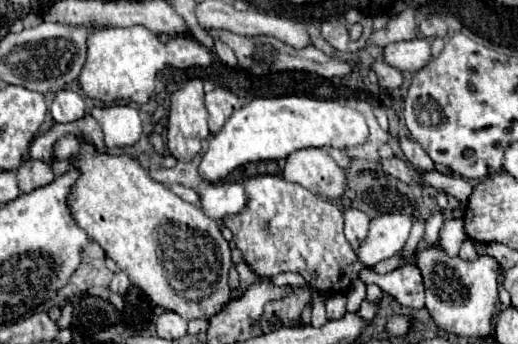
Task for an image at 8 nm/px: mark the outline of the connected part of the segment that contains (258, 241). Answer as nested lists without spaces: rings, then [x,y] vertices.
[[[259,175],[245,183],[249,203],[243,213],[225,217],[225,227],[233,233],[235,245],[245,253],[245,263],[259,275],[277,275],[283,271],[303,275],[315,289],[323,293],[345,293],[353,279],[363,269],[373,269],[385,275],[405,261],[401,255],[393,255],[379,261],[375,267],[361,265],[349,241],[343,235],[343,215],[325,197],[307,191],[301,185],[289,183],[283,177]]]

